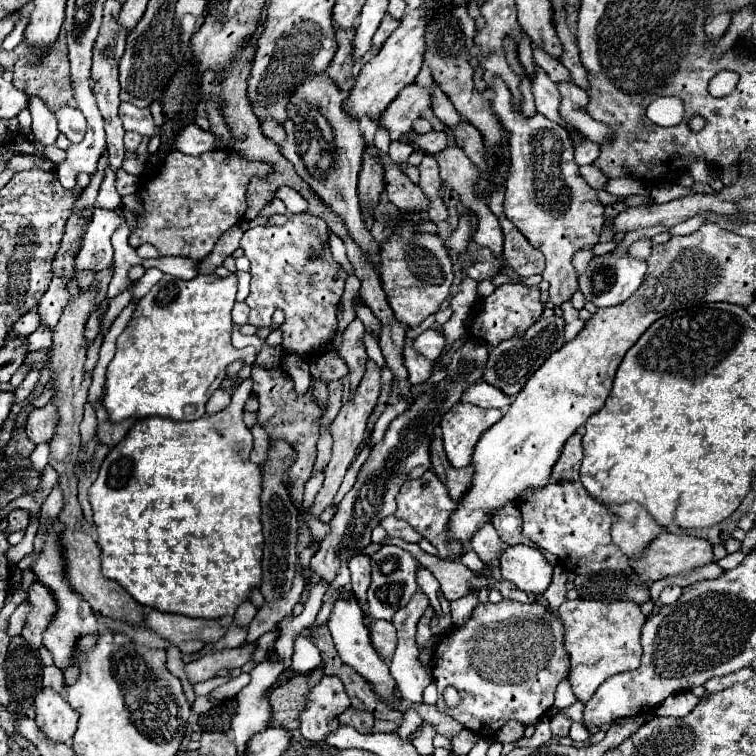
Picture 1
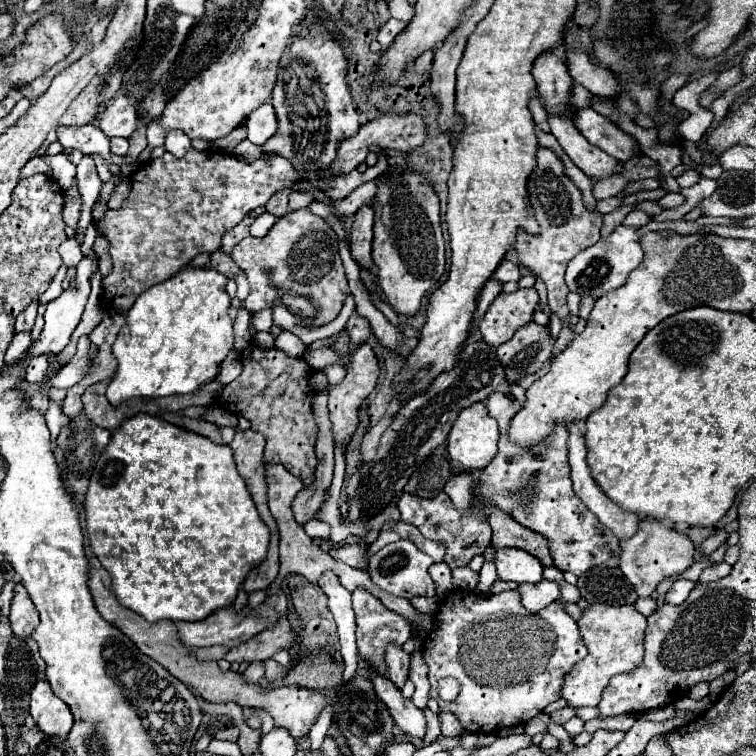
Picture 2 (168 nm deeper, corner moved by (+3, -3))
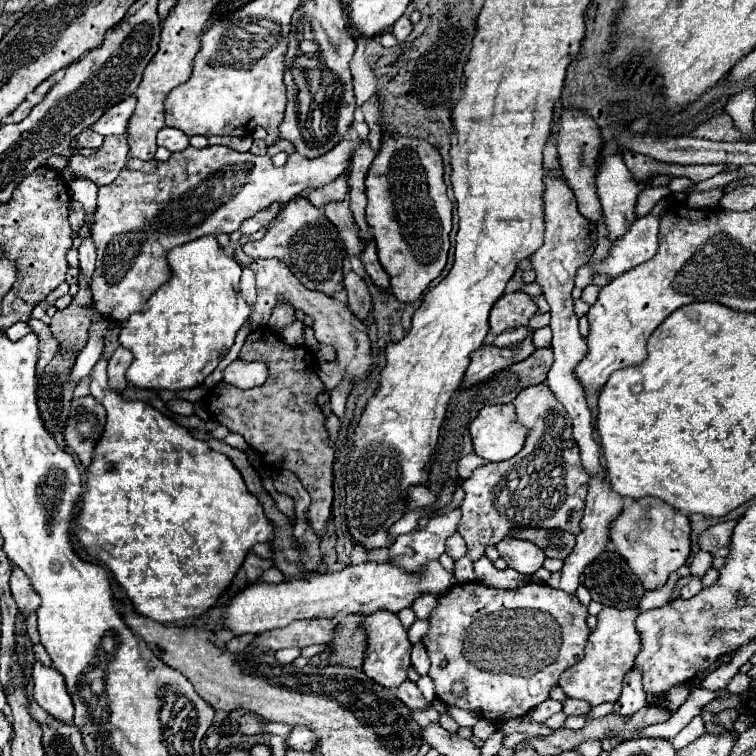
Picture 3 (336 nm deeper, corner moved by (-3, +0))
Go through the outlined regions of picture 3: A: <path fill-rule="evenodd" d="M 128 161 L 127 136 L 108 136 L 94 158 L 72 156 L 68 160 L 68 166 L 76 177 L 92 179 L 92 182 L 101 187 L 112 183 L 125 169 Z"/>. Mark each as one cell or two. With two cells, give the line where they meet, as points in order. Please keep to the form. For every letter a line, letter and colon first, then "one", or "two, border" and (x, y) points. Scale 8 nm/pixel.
A: one

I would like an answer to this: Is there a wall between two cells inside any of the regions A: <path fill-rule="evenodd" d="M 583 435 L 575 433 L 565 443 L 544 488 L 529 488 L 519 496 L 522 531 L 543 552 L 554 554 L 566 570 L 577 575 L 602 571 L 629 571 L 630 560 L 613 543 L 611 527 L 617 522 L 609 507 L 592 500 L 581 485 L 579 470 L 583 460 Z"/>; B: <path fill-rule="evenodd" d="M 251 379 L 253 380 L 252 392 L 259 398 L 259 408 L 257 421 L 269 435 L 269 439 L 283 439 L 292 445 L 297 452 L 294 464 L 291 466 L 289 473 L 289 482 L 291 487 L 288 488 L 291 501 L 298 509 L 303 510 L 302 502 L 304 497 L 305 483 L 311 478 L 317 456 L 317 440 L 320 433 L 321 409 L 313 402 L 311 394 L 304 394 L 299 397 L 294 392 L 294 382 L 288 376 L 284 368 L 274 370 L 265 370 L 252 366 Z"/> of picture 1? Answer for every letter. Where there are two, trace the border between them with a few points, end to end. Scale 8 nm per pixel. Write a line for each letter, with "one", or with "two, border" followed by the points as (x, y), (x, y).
A: one
B: one

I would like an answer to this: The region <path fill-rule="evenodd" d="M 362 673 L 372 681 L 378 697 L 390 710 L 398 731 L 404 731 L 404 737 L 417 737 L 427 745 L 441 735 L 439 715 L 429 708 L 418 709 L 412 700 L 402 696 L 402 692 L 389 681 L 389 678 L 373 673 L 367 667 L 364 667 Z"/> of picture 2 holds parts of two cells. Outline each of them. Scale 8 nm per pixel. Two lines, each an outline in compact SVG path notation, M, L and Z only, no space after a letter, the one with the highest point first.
M364 667L364 677L369 678L381 701L387 705L398 731L404 731L404 737L412 736L424 739L427 732L427 721L422 709L418 709L412 700L402 696L402 692L378 673L373 673L370 668Z
M424 708L423 711L427 721L427 732L426 736L424 736L423 743L427 745L434 742L436 737L441 735L441 725L439 721L439 715L433 713L429 708Z

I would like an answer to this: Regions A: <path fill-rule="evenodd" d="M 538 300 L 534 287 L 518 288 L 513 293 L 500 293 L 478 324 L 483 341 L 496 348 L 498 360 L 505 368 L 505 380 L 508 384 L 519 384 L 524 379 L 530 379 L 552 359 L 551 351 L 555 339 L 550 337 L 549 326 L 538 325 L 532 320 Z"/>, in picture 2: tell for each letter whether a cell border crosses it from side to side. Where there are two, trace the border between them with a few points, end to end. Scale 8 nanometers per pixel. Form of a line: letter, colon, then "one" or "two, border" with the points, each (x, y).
A: two, border (532, 322), (530, 321), (520, 326), (497, 348)

